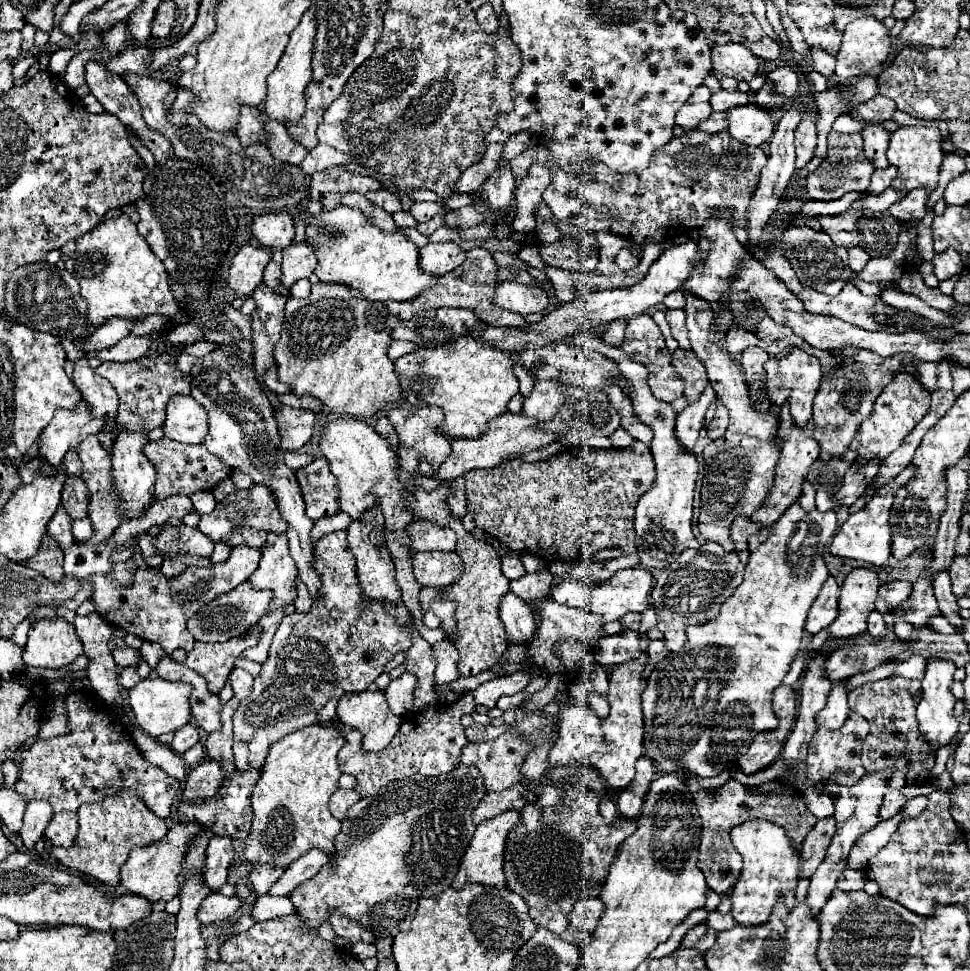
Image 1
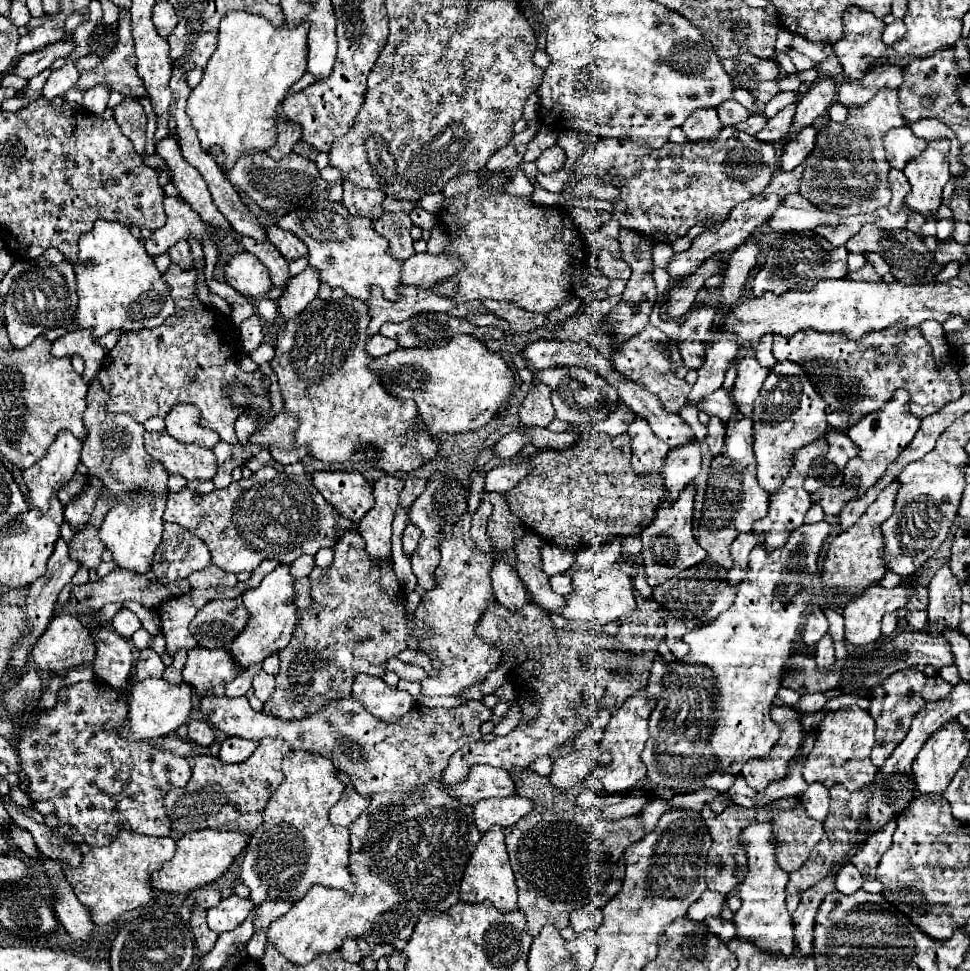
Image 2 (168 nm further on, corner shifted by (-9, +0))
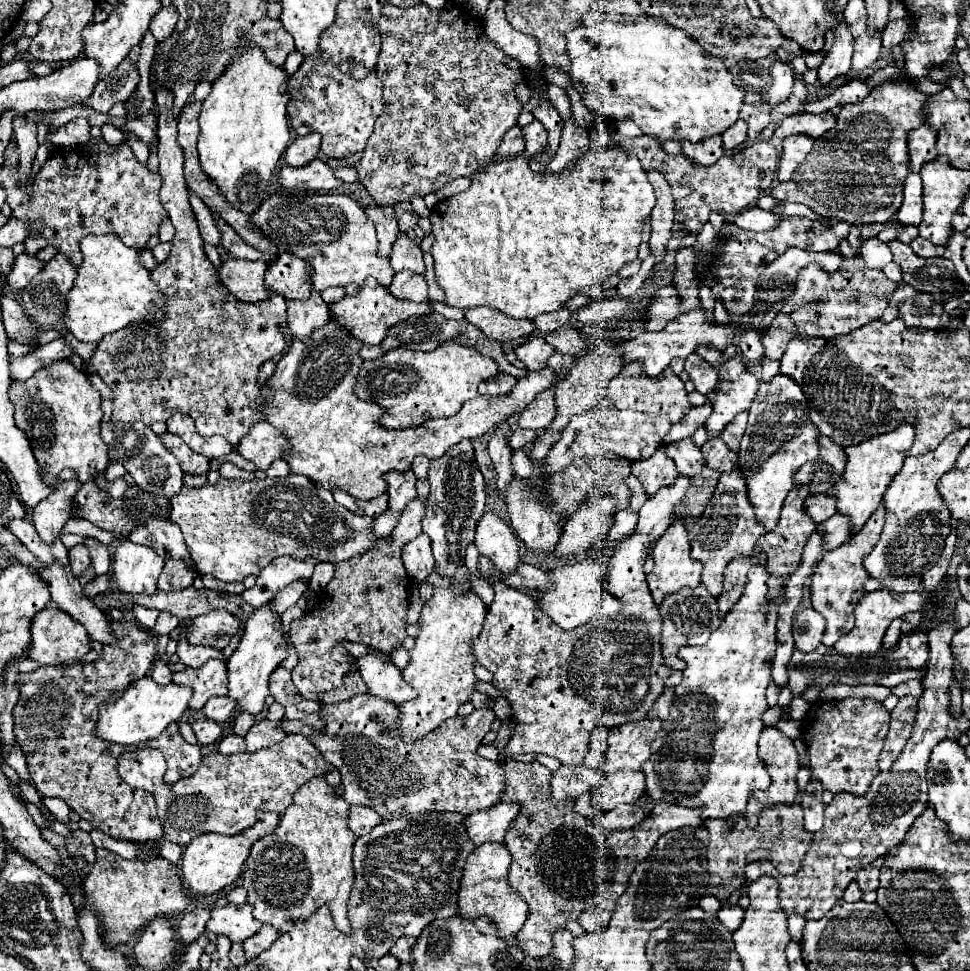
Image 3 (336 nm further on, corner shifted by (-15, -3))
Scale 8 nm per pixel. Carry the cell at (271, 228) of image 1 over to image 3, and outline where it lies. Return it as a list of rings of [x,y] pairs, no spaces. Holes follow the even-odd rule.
[[[279,255],[265,273],[265,289],[281,295],[283,299],[307,301],[311,295],[311,283],[307,277],[307,265],[293,255]]]

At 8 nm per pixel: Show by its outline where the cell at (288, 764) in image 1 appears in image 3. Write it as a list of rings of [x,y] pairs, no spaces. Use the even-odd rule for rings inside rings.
[[[321,775],[307,781],[307,785],[299,787],[299,791],[293,795],[293,803],[283,813],[275,833],[265,835],[251,847],[247,863],[243,865],[241,879],[243,879],[243,887],[247,889],[247,901],[255,907],[253,915],[255,917],[259,915],[257,919],[261,923],[269,923],[279,933],[285,933],[295,923],[309,919],[321,905],[327,905],[335,927],[345,935],[351,931],[347,919],[347,899],[355,879],[353,861],[351,861],[355,835],[347,827],[347,815],[349,815],[349,805],[345,803],[345,799],[335,795],[335,789],[329,787]]]

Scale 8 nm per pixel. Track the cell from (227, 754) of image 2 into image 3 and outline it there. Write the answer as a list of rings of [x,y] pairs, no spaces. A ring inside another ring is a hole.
[[[261,721],[257,725],[253,725],[249,729],[249,733],[245,735],[245,743],[247,743],[247,751],[259,751],[259,749],[267,749],[275,743],[279,743],[287,733],[281,729],[279,721]]]

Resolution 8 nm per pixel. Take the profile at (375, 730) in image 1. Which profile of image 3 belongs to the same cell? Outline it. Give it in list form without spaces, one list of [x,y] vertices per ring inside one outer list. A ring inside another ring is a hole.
[[[369,647],[369,653],[357,659],[357,663],[359,673],[365,685],[369,687],[371,695],[391,699],[391,703],[395,705],[415,699],[415,689],[407,687],[407,683],[401,677],[401,671],[397,669],[389,655]]]

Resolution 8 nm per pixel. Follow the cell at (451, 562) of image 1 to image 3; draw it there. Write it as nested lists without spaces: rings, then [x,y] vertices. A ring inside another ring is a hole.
[[[463,439],[455,447],[447,449],[447,455],[431,459],[429,481],[431,491],[427,497],[427,515],[423,519],[423,531],[431,537],[435,573],[453,577],[457,567],[465,563],[465,549],[473,543],[475,525],[485,513],[485,481],[475,461],[473,443],[469,439]]]

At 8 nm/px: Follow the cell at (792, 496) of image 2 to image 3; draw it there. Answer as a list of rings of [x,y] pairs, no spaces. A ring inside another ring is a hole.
[[[807,487],[803,489],[791,489],[791,493],[787,495],[785,499],[785,505],[783,505],[783,511],[781,511],[781,517],[779,517],[779,523],[777,523],[777,529],[775,531],[769,531],[765,533],[759,541],[757,541],[757,549],[767,553],[767,571],[769,571],[769,581],[767,581],[767,599],[777,599],[781,595],[781,591],[787,587],[789,583],[789,577],[795,573],[795,569],[801,565],[801,559],[803,559],[803,547],[807,545],[811,533],[815,531],[815,523],[813,519],[803,511],[803,499],[809,495]]]

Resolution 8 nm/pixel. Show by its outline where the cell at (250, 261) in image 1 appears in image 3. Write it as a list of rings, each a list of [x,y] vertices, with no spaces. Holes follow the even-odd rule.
[[[229,259],[221,267],[221,281],[237,301],[259,303],[269,297],[267,289],[263,287],[265,271],[267,263],[263,261]]]

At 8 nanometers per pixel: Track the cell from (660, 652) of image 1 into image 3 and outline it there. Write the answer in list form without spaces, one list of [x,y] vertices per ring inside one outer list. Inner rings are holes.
[[[665,689],[663,695],[651,707],[649,717],[651,719],[667,719],[669,717],[669,711],[671,711],[671,705],[673,705],[673,689]]]

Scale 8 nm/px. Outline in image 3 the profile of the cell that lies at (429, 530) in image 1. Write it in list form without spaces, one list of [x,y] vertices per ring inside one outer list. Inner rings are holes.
[[[421,533],[417,539],[407,543],[401,553],[403,553],[403,565],[407,569],[407,575],[415,583],[421,583],[427,575],[433,573],[431,540],[425,533]]]

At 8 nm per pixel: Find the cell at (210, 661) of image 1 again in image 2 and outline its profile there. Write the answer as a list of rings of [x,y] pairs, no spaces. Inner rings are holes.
[[[193,648],[189,650],[187,662],[183,666],[183,680],[193,684],[197,694],[203,694],[207,688],[213,688],[217,696],[225,694],[225,684],[231,682],[239,670],[233,662],[233,656],[225,648]]]

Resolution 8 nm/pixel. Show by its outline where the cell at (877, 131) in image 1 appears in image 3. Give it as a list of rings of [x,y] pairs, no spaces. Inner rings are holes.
[[[921,125],[909,135],[909,151],[911,151],[911,171],[919,173],[921,167],[929,161],[937,159],[937,131],[931,125]]]

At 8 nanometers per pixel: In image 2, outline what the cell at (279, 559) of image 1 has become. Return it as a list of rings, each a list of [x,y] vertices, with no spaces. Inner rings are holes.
[[[279,564],[271,574],[263,578],[263,582],[257,588],[249,588],[243,592],[243,602],[253,618],[231,646],[231,654],[241,668],[247,668],[255,662],[263,662],[273,652],[285,648],[285,644],[289,644],[297,628],[299,608],[295,604],[295,578],[291,576],[289,570],[291,570],[289,564]]]

